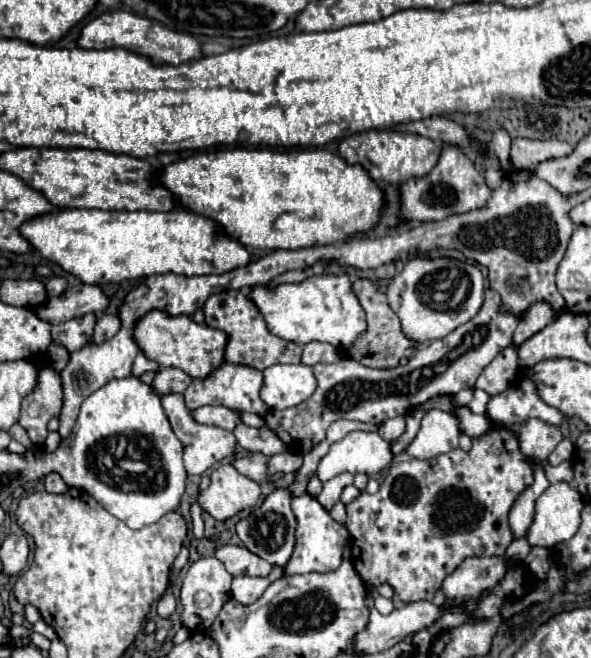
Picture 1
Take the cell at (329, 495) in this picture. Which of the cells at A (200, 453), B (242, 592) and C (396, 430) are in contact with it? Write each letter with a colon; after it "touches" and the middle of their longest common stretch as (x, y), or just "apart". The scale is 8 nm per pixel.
A: apart
B: apart
C: apart

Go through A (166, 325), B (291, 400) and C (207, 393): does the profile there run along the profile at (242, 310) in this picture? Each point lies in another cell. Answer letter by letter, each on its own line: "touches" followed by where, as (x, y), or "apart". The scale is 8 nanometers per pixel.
A: touches (223, 332)
B: touches (281, 363)
C: touches (244, 364)

